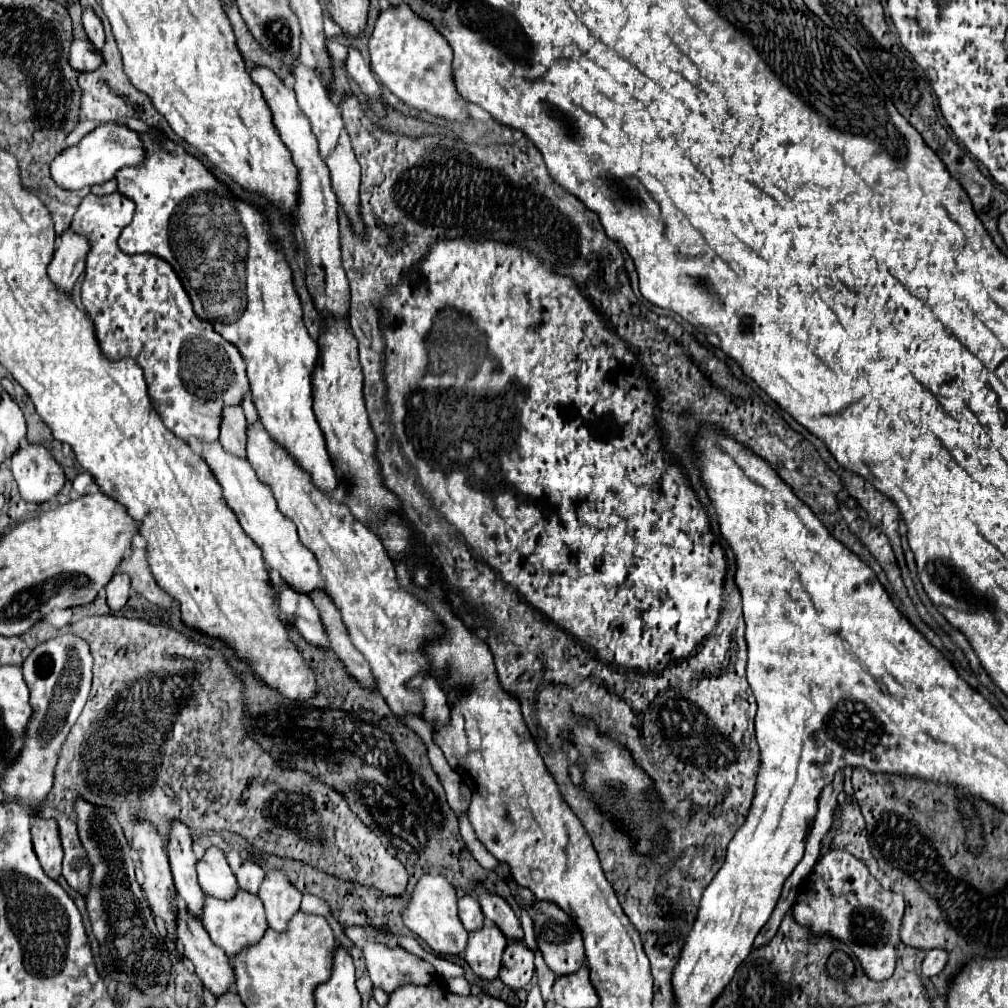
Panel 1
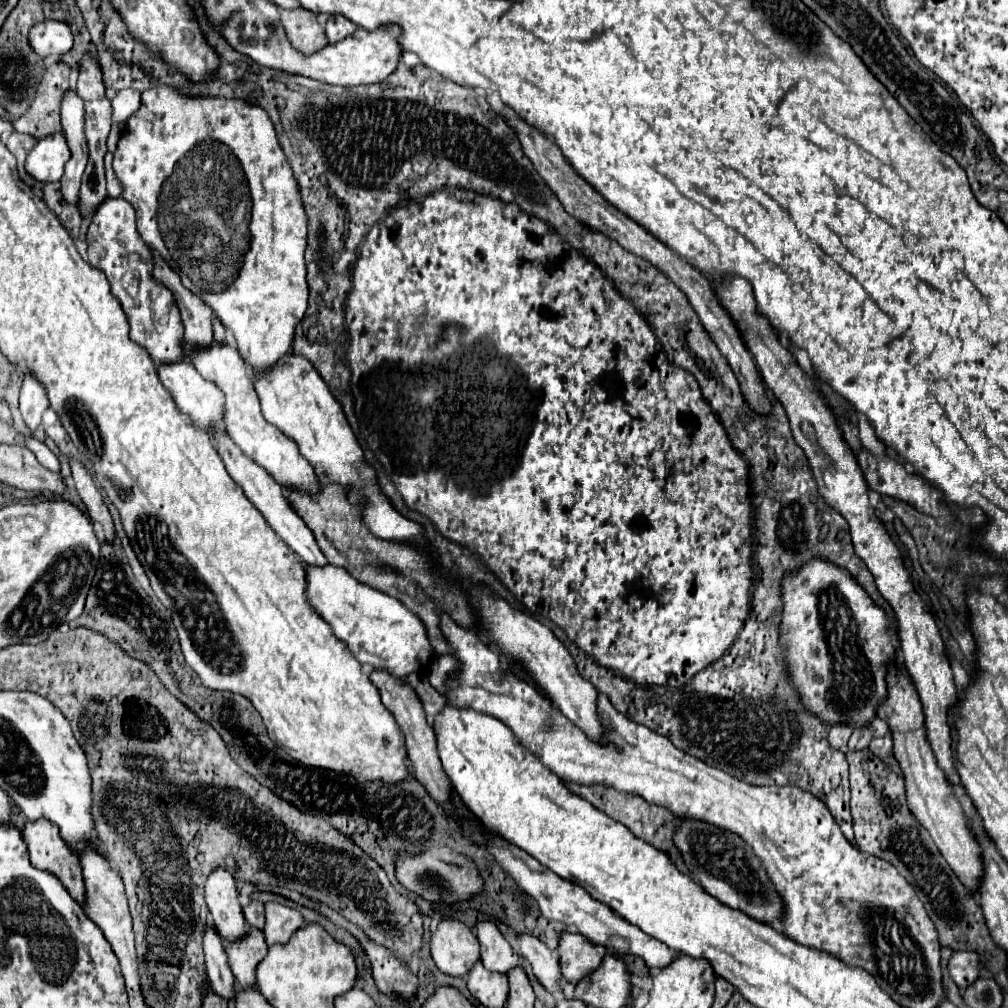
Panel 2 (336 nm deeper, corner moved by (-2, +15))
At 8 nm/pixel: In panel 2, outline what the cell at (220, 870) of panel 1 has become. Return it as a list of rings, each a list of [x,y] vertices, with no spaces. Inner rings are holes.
[[[222,868],[212,872],[204,892],[214,930],[218,932],[222,942],[234,942],[242,938],[248,932],[248,924],[238,904],[236,880],[232,880],[230,872],[224,872]]]

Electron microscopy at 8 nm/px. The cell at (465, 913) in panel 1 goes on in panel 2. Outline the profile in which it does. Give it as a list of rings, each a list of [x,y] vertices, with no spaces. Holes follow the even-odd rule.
[[[478,922],[476,938],[482,946],[482,964],[490,972],[508,974],[512,968],[520,964],[520,956],[514,954],[508,940],[498,932],[492,922]]]

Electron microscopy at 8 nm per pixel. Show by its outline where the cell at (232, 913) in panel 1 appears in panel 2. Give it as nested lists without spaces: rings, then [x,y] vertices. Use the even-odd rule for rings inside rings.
[[[250,928],[236,944],[226,944],[228,964],[236,978],[236,986],[240,990],[248,990],[256,984],[256,966],[264,960],[268,946],[264,934],[256,928]]]

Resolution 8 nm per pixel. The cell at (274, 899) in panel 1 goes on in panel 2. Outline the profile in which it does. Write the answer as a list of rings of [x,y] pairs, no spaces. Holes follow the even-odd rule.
[[[268,902],[266,904],[266,926],[264,926],[264,936],[266,944],[286,944],[292,934],[304,926],[302,914],[294,908],[282,906],[278,902]]]

